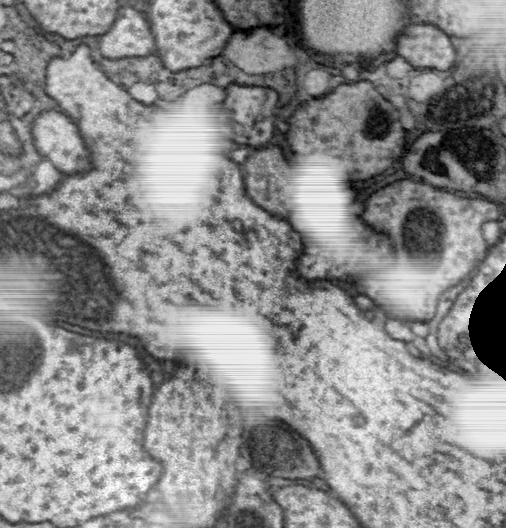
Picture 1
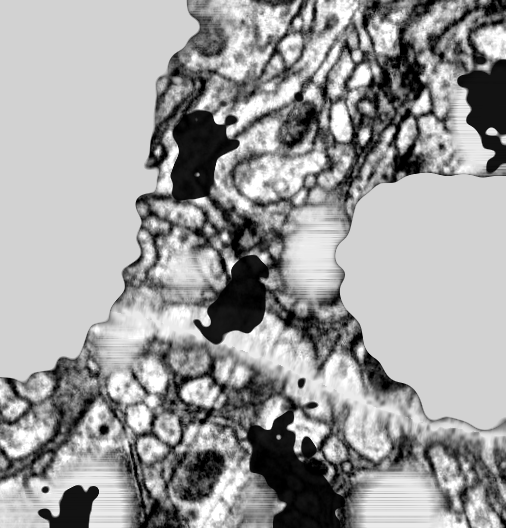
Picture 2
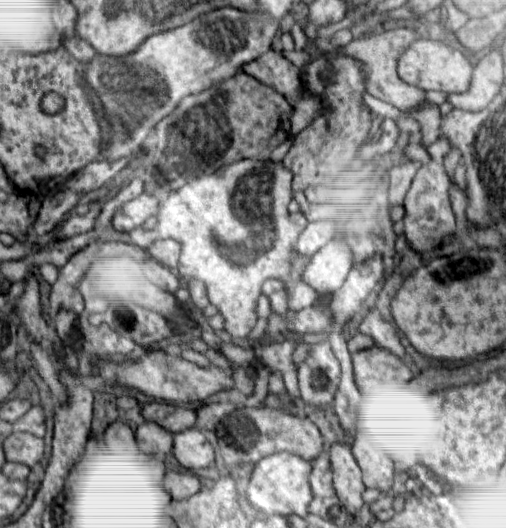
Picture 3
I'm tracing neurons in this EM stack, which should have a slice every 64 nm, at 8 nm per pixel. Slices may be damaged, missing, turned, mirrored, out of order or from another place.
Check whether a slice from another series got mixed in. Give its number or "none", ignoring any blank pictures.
1

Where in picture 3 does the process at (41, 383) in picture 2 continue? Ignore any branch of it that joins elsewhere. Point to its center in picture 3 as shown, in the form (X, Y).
(25, 449)

